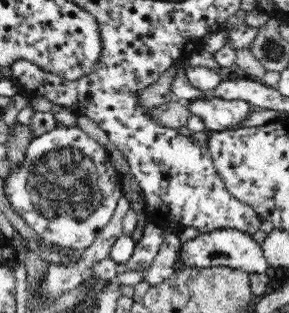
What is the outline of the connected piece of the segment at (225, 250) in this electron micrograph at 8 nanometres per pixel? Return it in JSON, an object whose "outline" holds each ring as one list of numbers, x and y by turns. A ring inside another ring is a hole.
{"outline":[[219,229,201,233,196,239,184,243,180,251,187,267,232,267,250,274,265,274,269,264,254,236,237,229]]}

